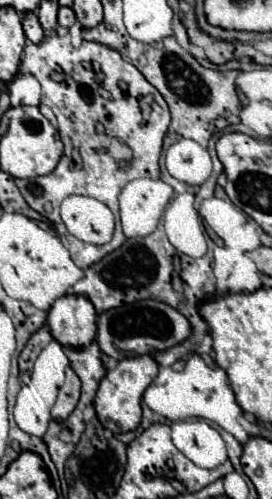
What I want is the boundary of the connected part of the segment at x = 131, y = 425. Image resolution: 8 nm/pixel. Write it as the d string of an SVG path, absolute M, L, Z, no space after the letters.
M150 355L122 359L114 369L106 371L94 397L94 409L102 427L110 429L112 433L134 431L140 425L140 417L142 417L142 407L140 407L142 393L154 381L156 375L158 375L158 363Z

